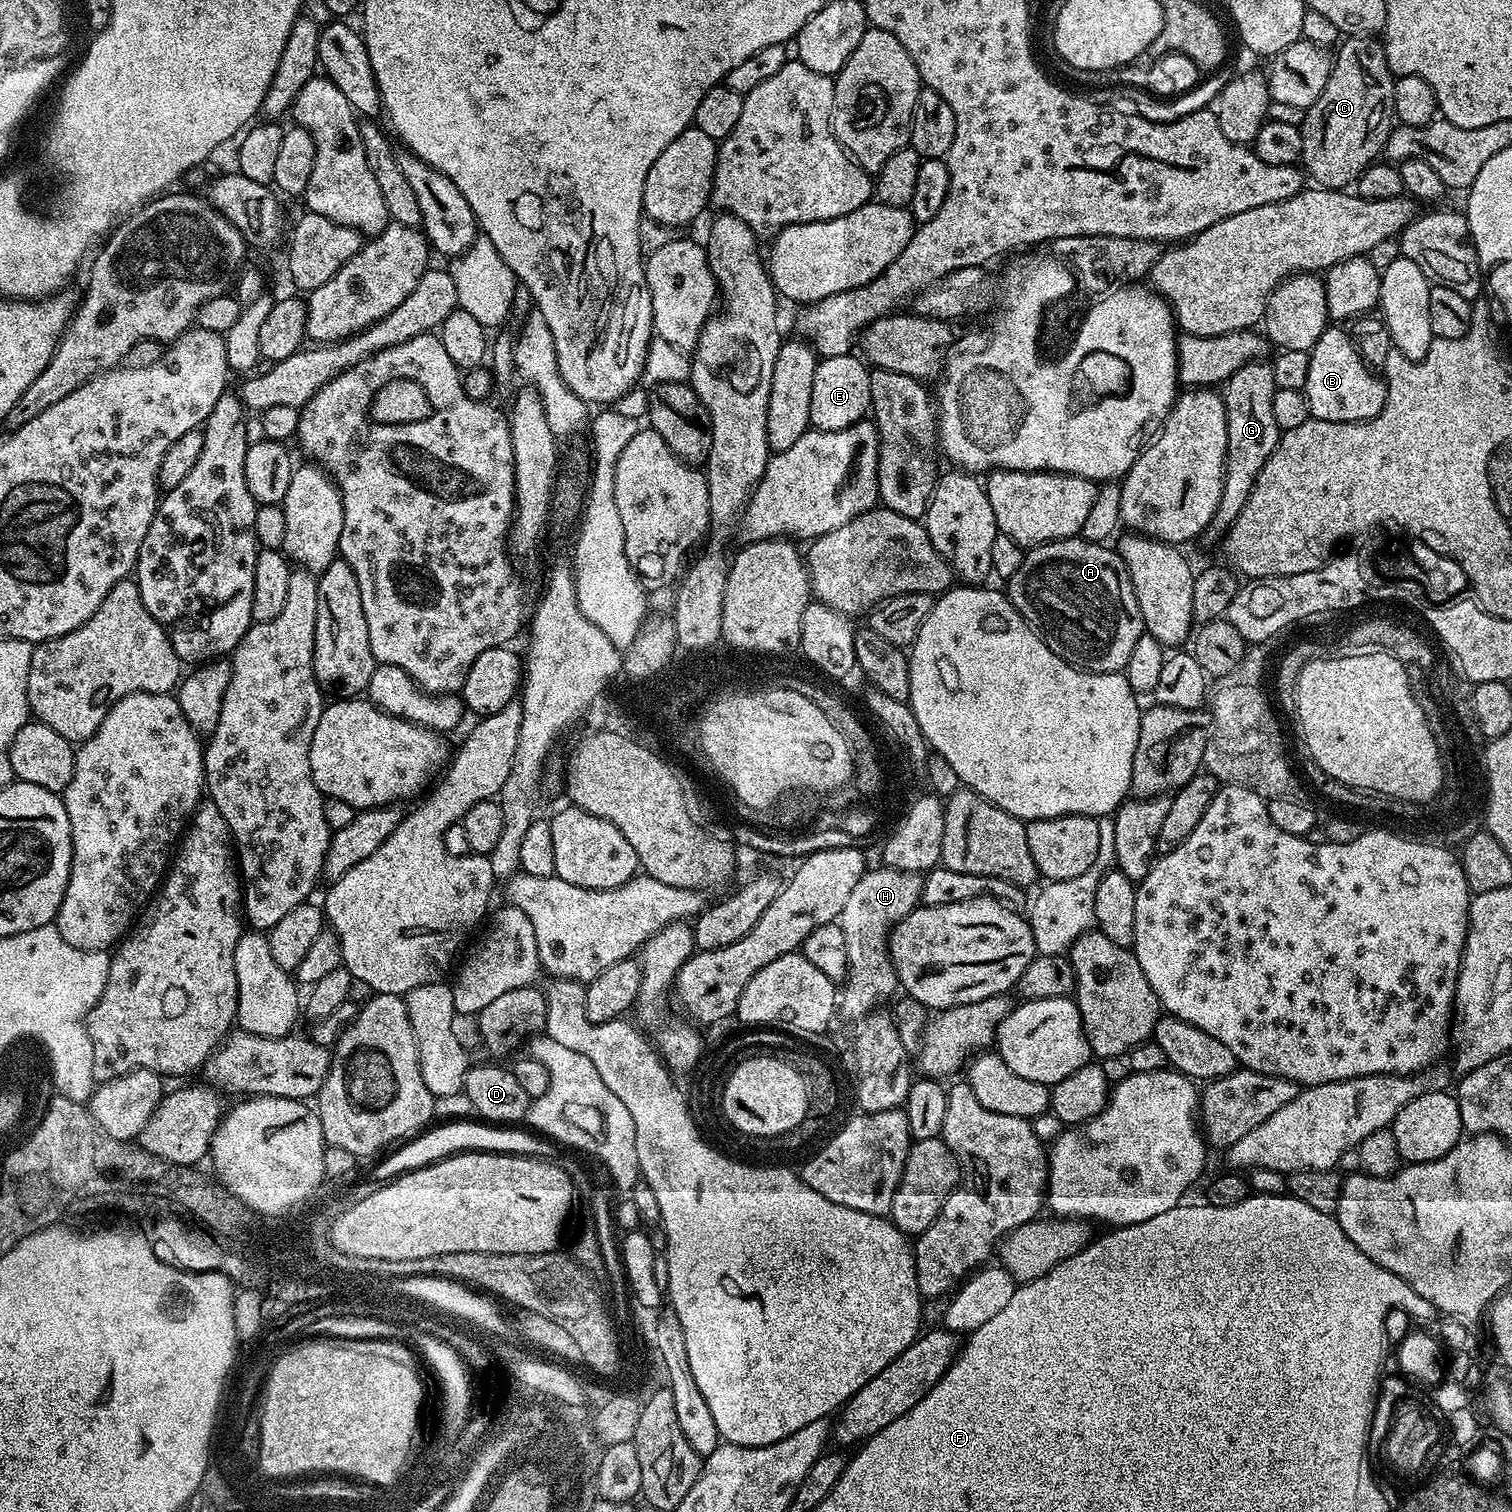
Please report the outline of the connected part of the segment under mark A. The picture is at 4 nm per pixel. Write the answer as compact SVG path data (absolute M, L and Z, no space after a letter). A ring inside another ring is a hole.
M1073 538L1071 540L1049 540L1047 544L1037 544L1036 547L1027 549L1022 566L1018 566L1018 570L1006 582L1006 595L1012 601L1012 605L1020 611L1024 621L1040 635L1042 642L1046 642L1046 646L1050 646L1050 650L1054 650L1054 654L1058 654L1058 658L1086 672L1123 672L1130 658L1130 650L1134 650L1134 642L1138 642L1138 638L1145 635L1144 623L1140 617L1138 602L1130 582L1130 574L1122 562L1119 551L1112 549L1111 552L1103 543Z

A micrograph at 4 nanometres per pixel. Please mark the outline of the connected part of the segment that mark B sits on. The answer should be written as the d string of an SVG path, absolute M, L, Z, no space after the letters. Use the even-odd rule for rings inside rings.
M1340 326L1324 329L1322 338L1314 342L1310 358L1310 370L1306 373L1304 397L1311 419L1326 422L1354 422L1373 420L1386 402L1387 388L1379 375L1360 357L1347 331Z

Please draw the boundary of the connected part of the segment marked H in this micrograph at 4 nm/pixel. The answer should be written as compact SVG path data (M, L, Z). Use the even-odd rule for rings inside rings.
M879 866L865 871L852 888L836 923L842 930L846 947L847 972L840 986L838 1010L841 1017L856 1022L873 1011L886 996L897 989L896 971L889 957L888 938L896 922L915 909L921 901L923 875Z

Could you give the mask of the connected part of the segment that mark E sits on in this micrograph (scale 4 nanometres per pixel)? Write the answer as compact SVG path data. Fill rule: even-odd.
M849 354L846 356L826 356L823 357L817 363L816 369L814 370L814 382L810 385L810 425L815 431L818 432L833 432L834 430L846 430L850 426L854 426L860 420L865 419L869 415L871 409L871 396L870 396L870 376L871 371L869 365L865 363L859 355Z

